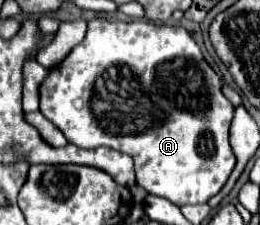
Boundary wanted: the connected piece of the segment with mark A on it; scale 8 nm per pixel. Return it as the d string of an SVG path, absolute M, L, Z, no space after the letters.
M89 20L89 28L85 34L85 40L69 52L69 56L57 64L55 68L51 68L49 76L45 78L45 82L41 84L41 106L39 110L43 112L45 118L49 118L63 134L65 138L79 146L79 148L97 148L97 146L109 146L115 148L119 152L129 154L135 160L135 174L137 174L137 184L143 186L149 194L155 196L163 196L169 202L177 204L177 206L185 206L185 204L205 204L211 196L215 196L223 184L227 182L231 170L235 168L235 154L229 146L229 126L235 114L235 106L227 100L227 96L223 94L223 82L221 76L207 64L207 60L203 58L199 46L195 44L195 40L189 36L189 32L181 26L157 26L157 24L149 24L149 20L133 20L133 22L109 22L109 20Z

